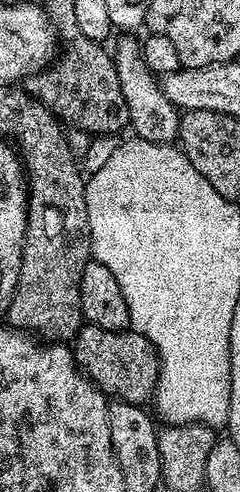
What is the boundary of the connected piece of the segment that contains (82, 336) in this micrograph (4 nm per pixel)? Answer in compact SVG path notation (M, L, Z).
M85 324L72 339L71 349L77 367L110 399L136 406L145 406L152 399L161 361L157 359L157 350L147 336L132 328L108 330Z

